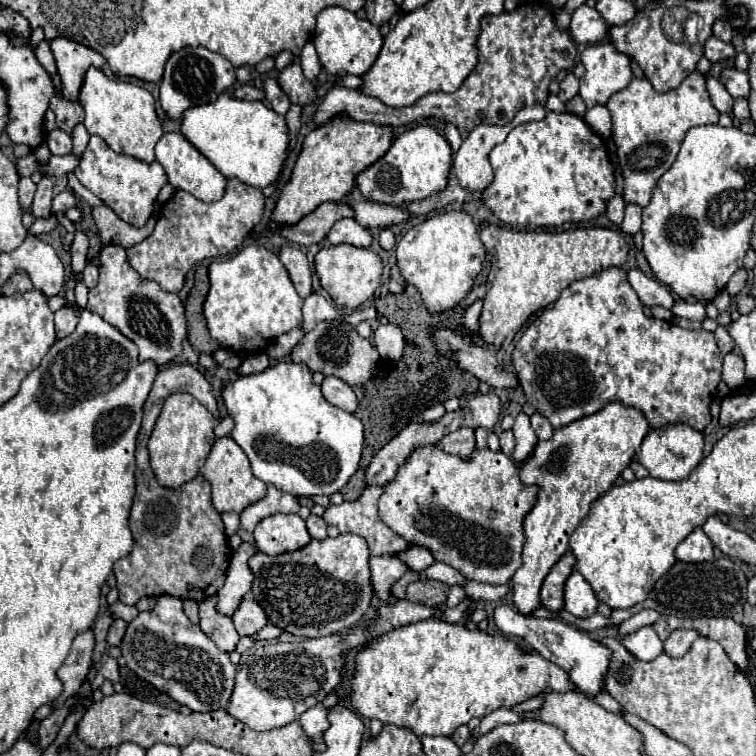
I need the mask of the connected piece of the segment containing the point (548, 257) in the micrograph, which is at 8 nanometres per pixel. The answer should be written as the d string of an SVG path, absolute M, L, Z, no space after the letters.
M488 225L480 231L480 239L492 253L492 279L484 297L480 315L480 337L488 345L504 345L514 339L526 319L554 303L562 289L572 281L590 277L608 267L622 267L628 257L628 243L620 231L608 227L570 229L560 233L546 231L512 231L498 225Z

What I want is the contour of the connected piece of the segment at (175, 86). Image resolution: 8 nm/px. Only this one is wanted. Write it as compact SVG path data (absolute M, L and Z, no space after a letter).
M184 47L172 53L166 63L166 71L160 83L162 109L166 111L168 117L180 119L182 111L194 105L204 105L204 103L214 101L220 93L232 87L234 81L236 81L236 73L228 59L224 59L222 55L214 51L208 51L206 47Z

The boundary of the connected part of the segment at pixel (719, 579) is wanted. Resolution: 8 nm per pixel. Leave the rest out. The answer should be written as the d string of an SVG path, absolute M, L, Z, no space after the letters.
M720 557L704 563L682 563L678 561L664 577L660 577L652 589L652 593L632 609L614 609L610 617L604 615L590 615L586 619L580 619L568 613L564 609L558 613L552 613L544 607L537 608L533 611L532 616L537 618L551 618L559 616L565 622L576 625L582 631L594 631L606 625L620 625L634 613L642 609L656 609L660 615L676 615L676 617L732 617L734 613L742 611L746 603L746 575L740 569L736 561L730 557Z

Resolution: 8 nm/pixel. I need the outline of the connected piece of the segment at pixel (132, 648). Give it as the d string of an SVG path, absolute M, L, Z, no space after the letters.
M162 595L152 611L142 611L128 623L120 649L126 657L128 669L152 683L158 691L168 693L180 705L186 705L192 711L214 711L228 707L236 667L226 651L220 651L198 625L188 621L182 611L182 599Z

